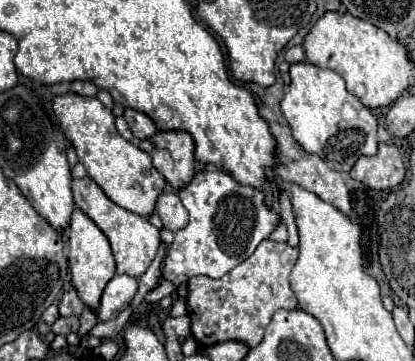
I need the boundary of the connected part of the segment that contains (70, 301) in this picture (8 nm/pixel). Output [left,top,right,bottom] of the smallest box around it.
[59,288,83,316]

